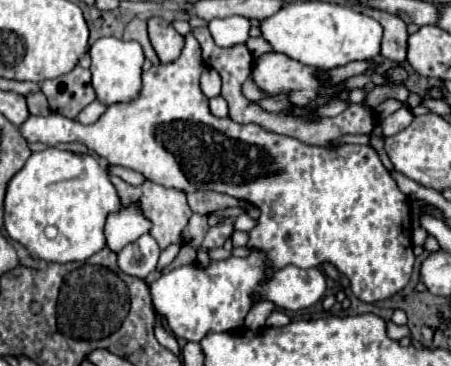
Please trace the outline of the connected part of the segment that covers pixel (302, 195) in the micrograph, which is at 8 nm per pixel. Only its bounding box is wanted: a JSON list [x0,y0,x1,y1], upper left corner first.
[19,34,415,302]

